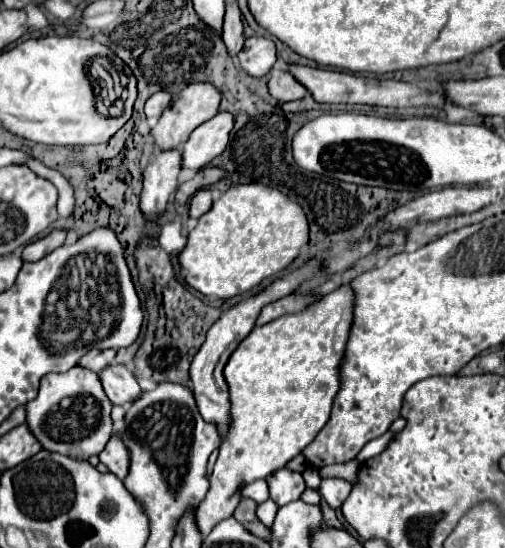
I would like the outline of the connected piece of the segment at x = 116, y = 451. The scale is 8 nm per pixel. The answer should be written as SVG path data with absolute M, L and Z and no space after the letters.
M113 437L109 439L107 447L99 453L99 461L103 465L107 465L109 473L117 475L119 479L125 479L129 473L129 451L127 447L121 443L121 439Z

